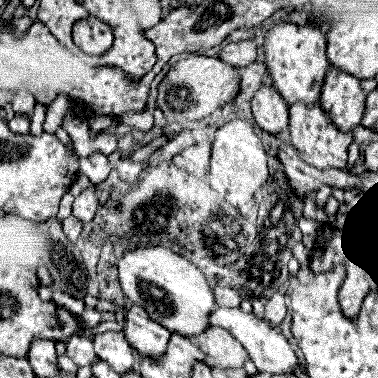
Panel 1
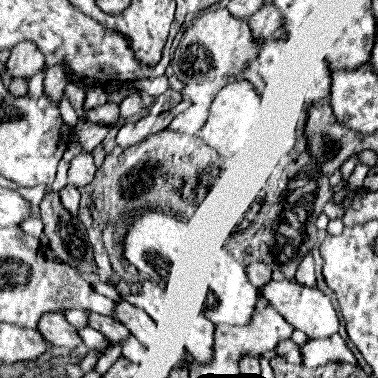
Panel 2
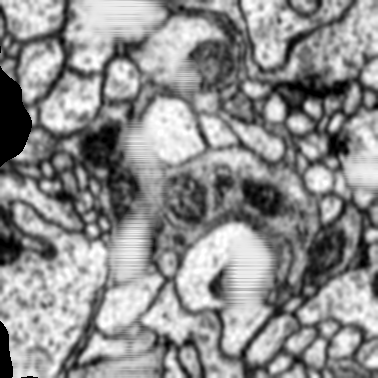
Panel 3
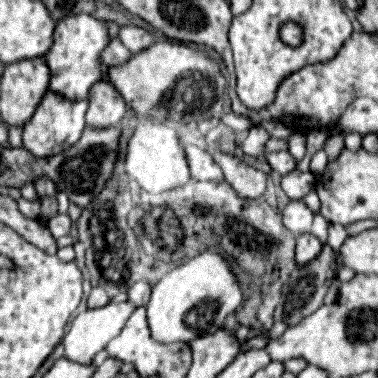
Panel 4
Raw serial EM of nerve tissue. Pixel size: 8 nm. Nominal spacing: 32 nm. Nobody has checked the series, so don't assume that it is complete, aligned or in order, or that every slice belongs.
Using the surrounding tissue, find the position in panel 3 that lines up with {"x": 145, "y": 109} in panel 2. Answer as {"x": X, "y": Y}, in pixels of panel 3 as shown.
{"x": 262, "y": 116}

